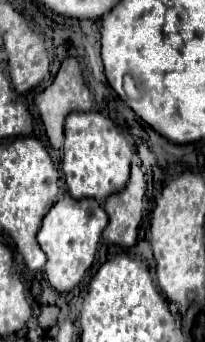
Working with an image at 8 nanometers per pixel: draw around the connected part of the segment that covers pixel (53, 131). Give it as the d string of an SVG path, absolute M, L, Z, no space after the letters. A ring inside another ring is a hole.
M66 58L62 62L54 82L34 98L34 106L40 112L40 118L44 122L44 130L46 130L46 136L48 136L52 148L60 148L62 142L64 142L64 118L70 112L88 112L88 110L92 110L92 94L84 84L84 78L82 78L82 72L80 72L80 66L78 66L76 58Z

